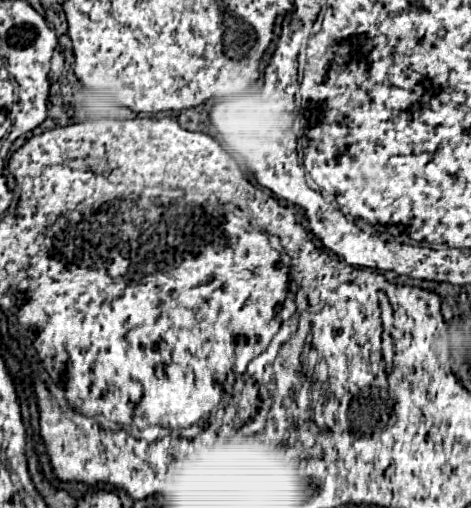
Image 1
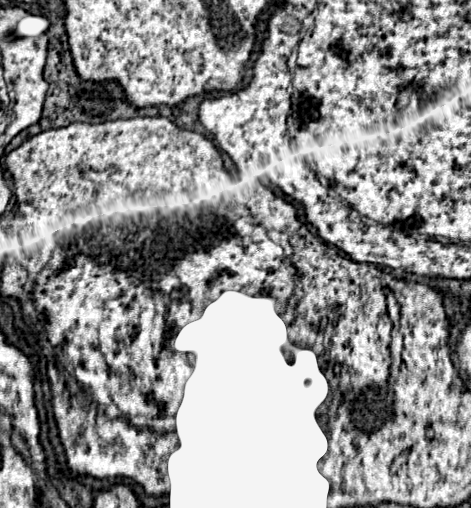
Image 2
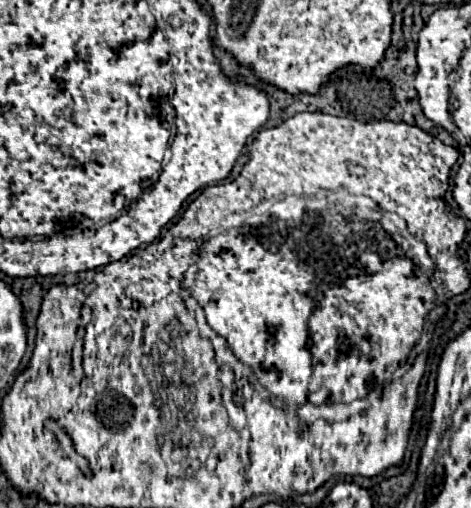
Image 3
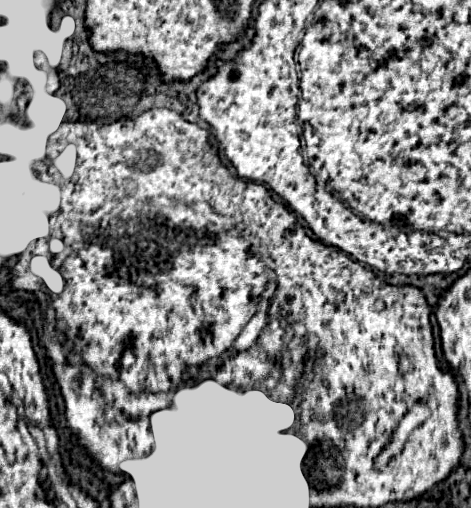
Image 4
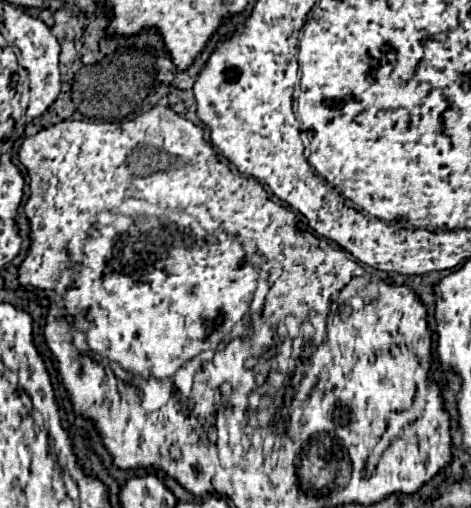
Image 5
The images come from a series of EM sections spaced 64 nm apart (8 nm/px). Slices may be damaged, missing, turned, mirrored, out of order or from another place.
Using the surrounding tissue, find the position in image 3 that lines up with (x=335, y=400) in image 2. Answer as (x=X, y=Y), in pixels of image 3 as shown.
(x=142, y=402)

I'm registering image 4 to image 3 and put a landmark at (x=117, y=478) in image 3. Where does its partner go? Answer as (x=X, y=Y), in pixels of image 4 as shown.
(x=353, y=478)

